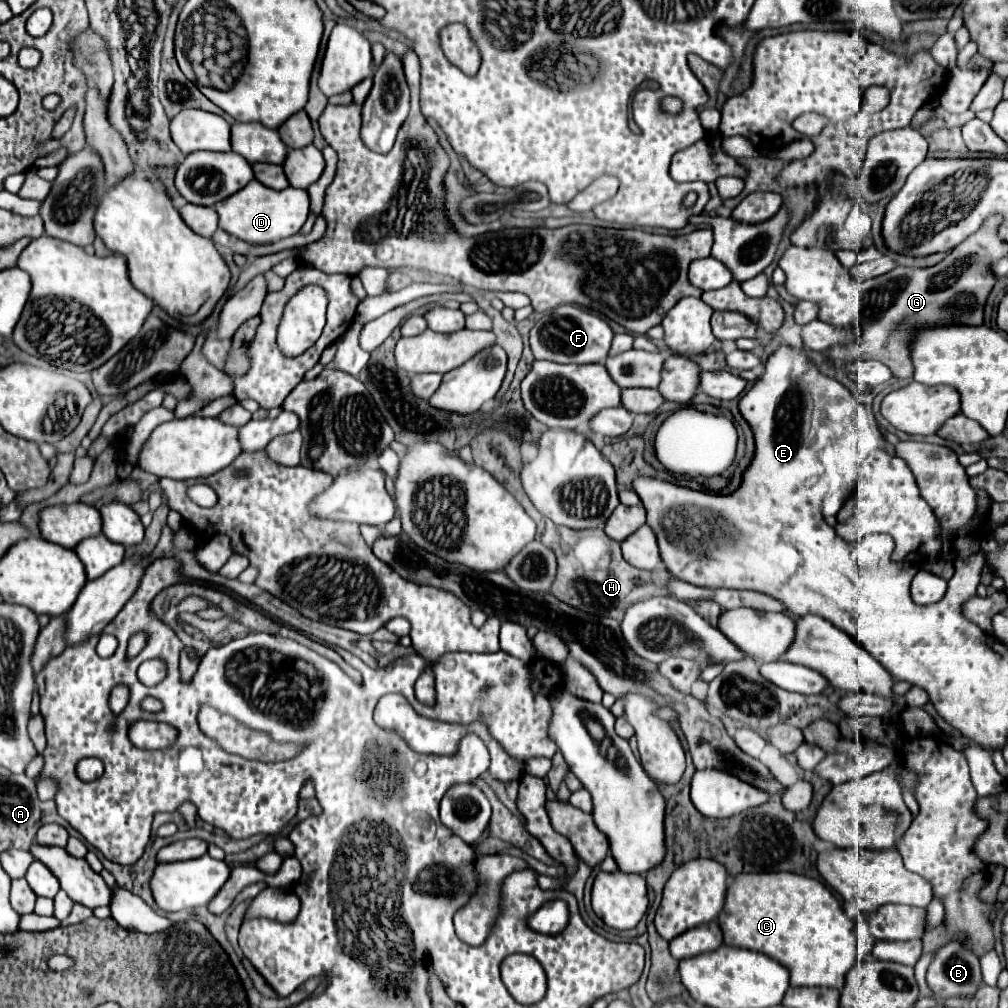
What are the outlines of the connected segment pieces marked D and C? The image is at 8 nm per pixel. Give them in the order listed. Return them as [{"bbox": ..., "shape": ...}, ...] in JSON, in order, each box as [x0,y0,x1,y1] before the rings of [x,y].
[{"bbox":[214,179,310,245],"shape":[[[252,179],[236,195],[216,203],[214,209],[218,213],[220,229],[228,231],[230,235],[234,235],[246,243],[266,245],[266,243],[276,243],[284,237],[296,235],[308,217],[310,201],[308,201],[308,193],[304,189],[286,187],[282,191],[276,191],[270,187],[264,187],[260,181]]]},{"bbox":[720,873,874,987],"shape":[[[740,873],[728,887],[728,899],[724,899],[724,911],[720,911],[720,929],[724,943],[758,951],[776,959],[790,973],[792,987],[844,987],[848,971],[858,963],[860,957],[868,957],[874,939],[866,933],[862,949],[858,947],[854,921],[848,919],[836,897],[816,879],[796,873]]]}]

